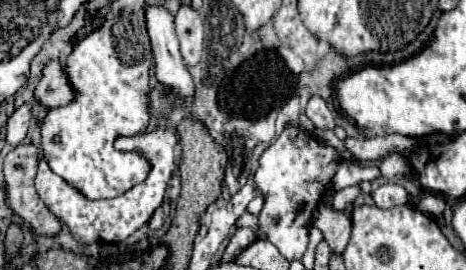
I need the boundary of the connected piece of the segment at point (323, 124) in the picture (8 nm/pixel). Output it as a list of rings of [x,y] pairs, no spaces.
[[[313,96],[313,98],[307,102],[305,114],[307,114],[307,118],[315,124],[315,128],[321,128],[321,130],[335,128],[335,118],[333,118],[331,110],[327,108],[327,102],[325,102],[323,98],[319,98],[319,96]]]

